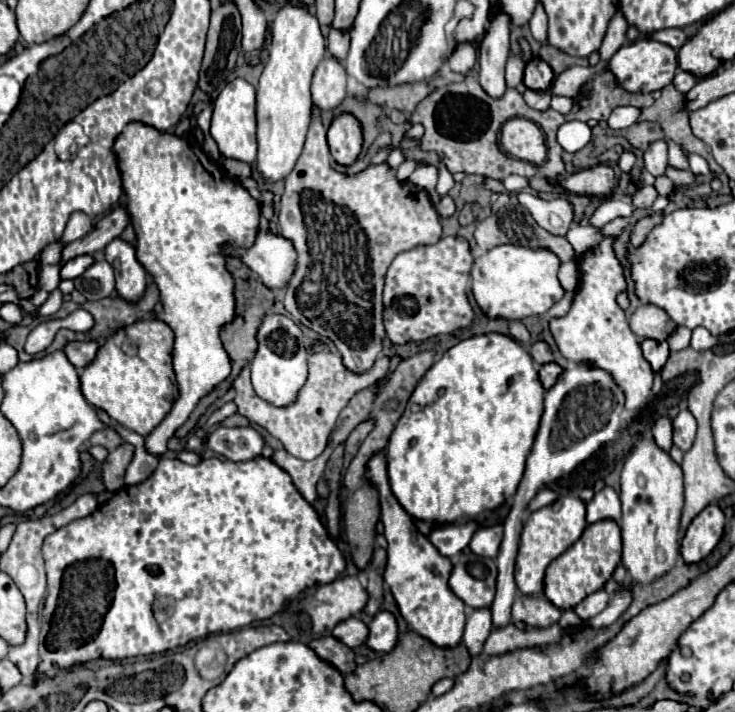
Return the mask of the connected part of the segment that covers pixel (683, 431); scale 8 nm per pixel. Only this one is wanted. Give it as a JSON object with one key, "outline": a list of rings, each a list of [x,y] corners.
{"outline":[[[681,409],[679,415],[673,419],[673,443],[681,451],[687,451],[695,441],[695,433],[697,433],[695,417],[691,415],[689,409]]]}

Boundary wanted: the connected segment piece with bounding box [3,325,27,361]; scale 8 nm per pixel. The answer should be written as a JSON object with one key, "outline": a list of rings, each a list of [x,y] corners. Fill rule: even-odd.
{"outline":[[[17,325],[17,327],[11,327],[11,329],[7,329],[7,331],[3,333],[3,339],[17,349],[19,361],[27,361],[27,355],[25,355],[25,351],[23,351],[23,343],[25,343],[25,339],[27,339],[27,327],[19,327],[19,325]]]}

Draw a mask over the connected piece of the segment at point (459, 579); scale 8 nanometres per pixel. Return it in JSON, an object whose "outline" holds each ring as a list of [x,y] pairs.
{"outline":[[[461,553],[449,577],[451,591],[469,607],[479,609],[493,603],[497,565],[493,559]]]}

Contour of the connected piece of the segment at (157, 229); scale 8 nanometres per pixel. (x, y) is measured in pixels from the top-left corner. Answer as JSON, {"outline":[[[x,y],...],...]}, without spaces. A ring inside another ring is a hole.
{"outline":[[[129,123],[115,141],[115,153],[119,157],[119,169],[123,175],[123,191],[129,197],[127,209],[137,231],[137,257],[161,291],[161,301],[165,307],[163,321],[174,333],[172,366],[179,385],[179,399],[173,403],[167,417],[145,439],[147,453],[163,455],[167,453],[167,441],[187,421],[199,399],[231,373],[229,355],[221,345],[219,329],[235,317],[235,297],[233,277],[225,269],[221,245],[231,243],[249,247],[257,235],[259,207],[243,187],[227,179],[227,175],[213,161],[209,161],[195,141],[189,143],[189,139],[161,133],[143,123]]]}

